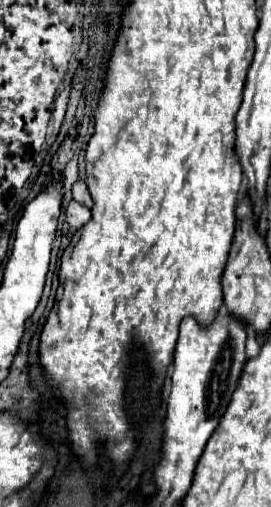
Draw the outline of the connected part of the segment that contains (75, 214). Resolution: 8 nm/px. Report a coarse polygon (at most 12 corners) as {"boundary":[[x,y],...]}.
{"boundary":[[71,200],[65,208],[65,222],[79,230],[89,218],[87,208]]}

